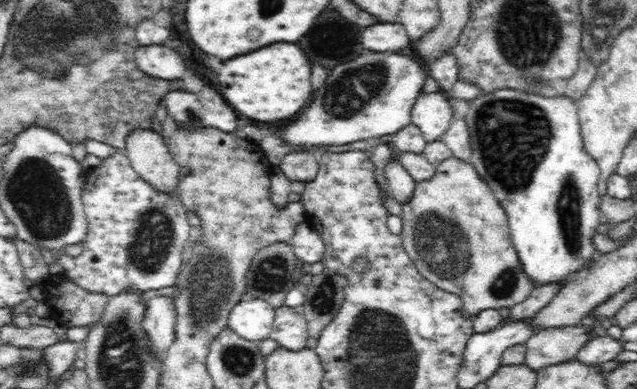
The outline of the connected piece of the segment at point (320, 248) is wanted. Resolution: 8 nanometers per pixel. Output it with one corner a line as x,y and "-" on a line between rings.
308,222
300,224
289,242
296,258
302,262
314,265
317,262
323,262
326,255
324,241
316,230
311,229

